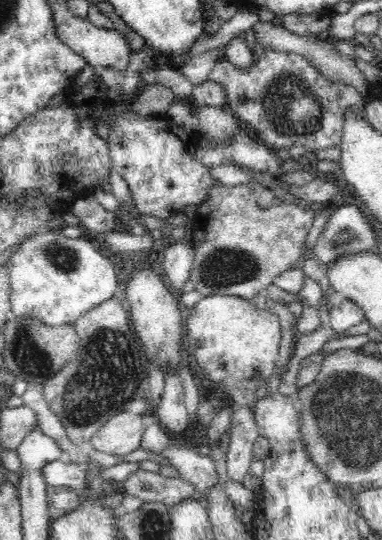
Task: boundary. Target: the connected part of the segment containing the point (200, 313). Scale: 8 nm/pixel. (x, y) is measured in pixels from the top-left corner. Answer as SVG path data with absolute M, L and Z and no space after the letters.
M211 295L204 296L191 309L188 315L189 348L195 350L194 359L203 369L203 375L213 383L225 385L227 388L237 387L243 389L243 381L253 379L265 380L275 371L276 360L279 355L279 342L281 341L281 325L277 314L268 309L259 309L251 300L238 296Z

